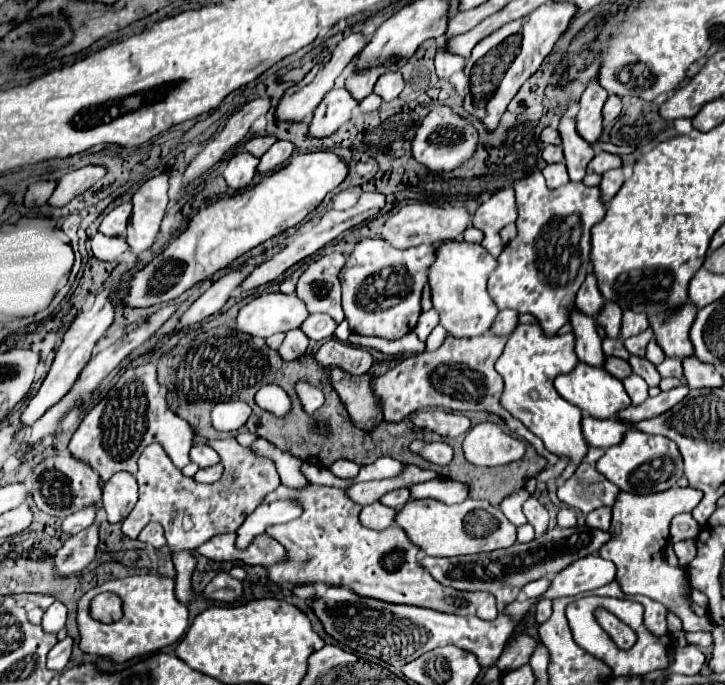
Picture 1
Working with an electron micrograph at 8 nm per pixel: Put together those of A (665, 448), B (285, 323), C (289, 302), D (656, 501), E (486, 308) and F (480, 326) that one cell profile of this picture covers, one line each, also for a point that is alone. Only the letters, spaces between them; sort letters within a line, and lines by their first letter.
A
B C
D
E F

